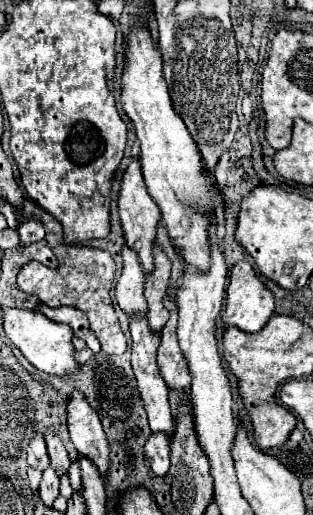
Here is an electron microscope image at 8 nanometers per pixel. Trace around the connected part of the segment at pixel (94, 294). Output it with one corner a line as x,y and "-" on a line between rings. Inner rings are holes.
30,204
30,212
34,216
38,214
38,218
44,222
44,226
46,226
46,242
54,248
54,254
58,256
60,268
58,270
50,270
44,264
28,262
18,272
18,288
22,292
26,292
26,294
38,296
46,306
52,306
52,308
56,308
56,306
72,306
72,308
82,310
90,320
92,332
100,340
102,352
106,352
110,356
124,354
126,338
124,338
124,334
120,330
120,324
118,324
118,318
116,318
116,312
114,312
112,300
110,300
110,288
112,288
114,272
116,272
114,258
106,250
64,244
58,220
54,220
50,214
42,212
42,208
38,208
36,204

